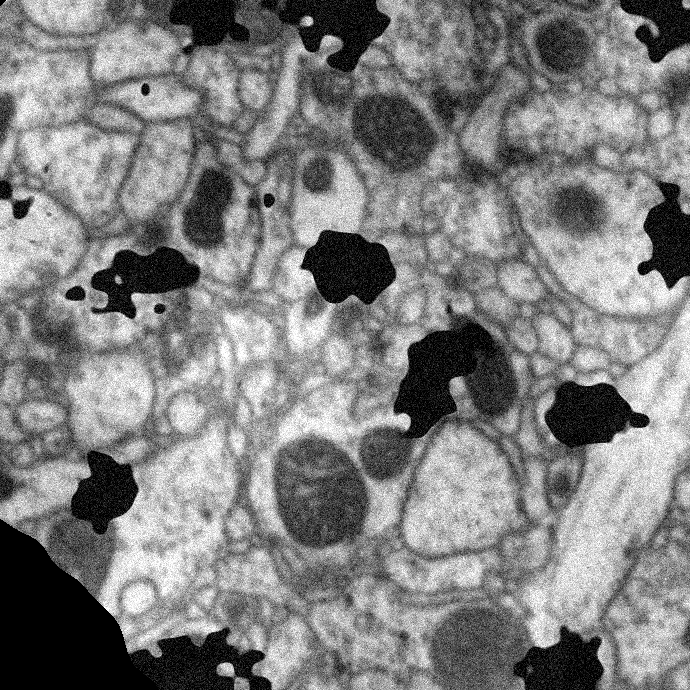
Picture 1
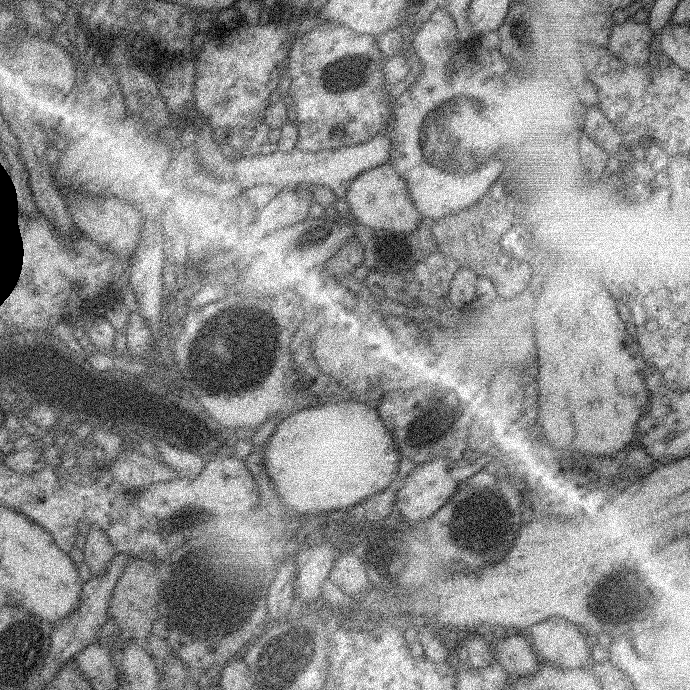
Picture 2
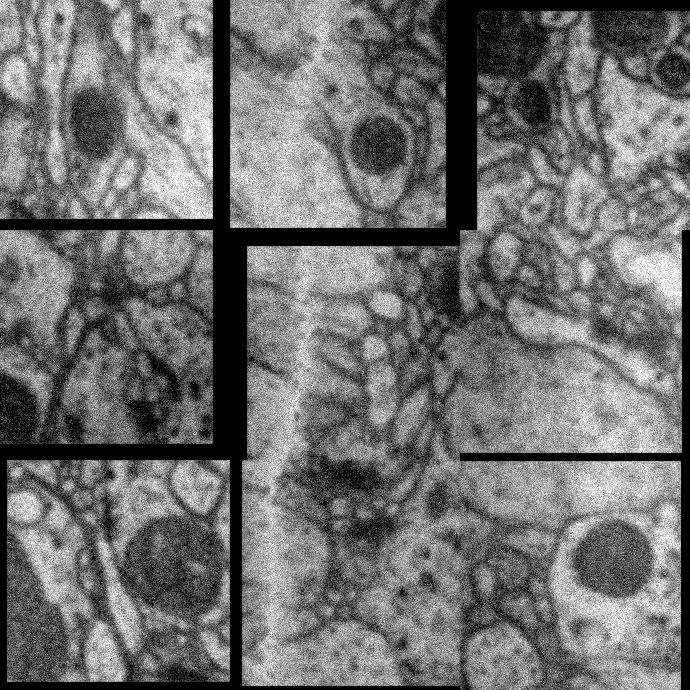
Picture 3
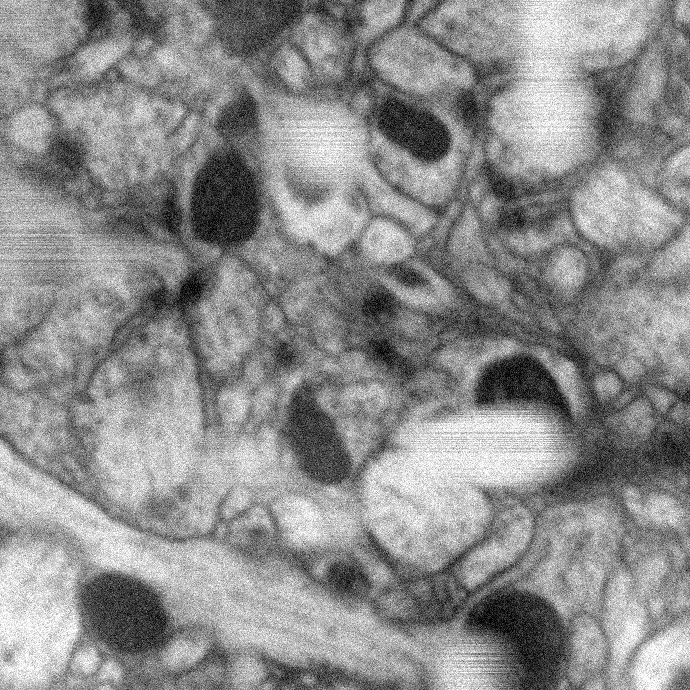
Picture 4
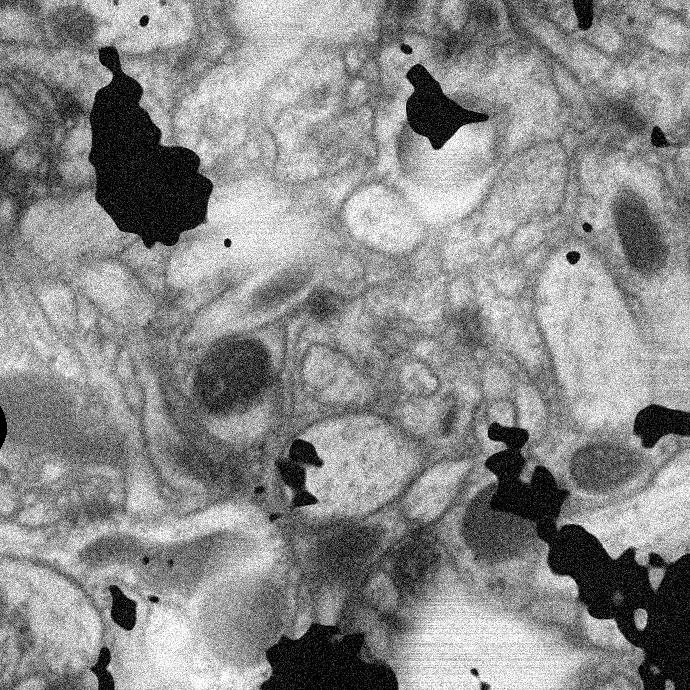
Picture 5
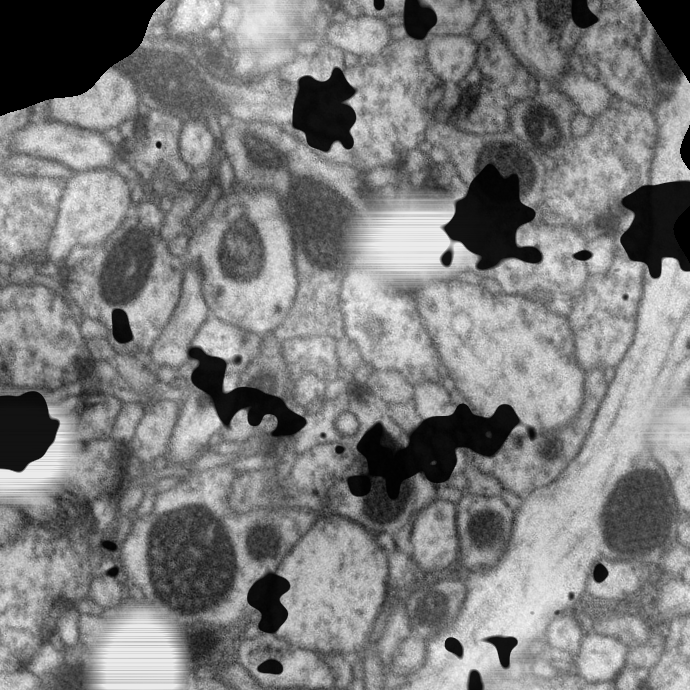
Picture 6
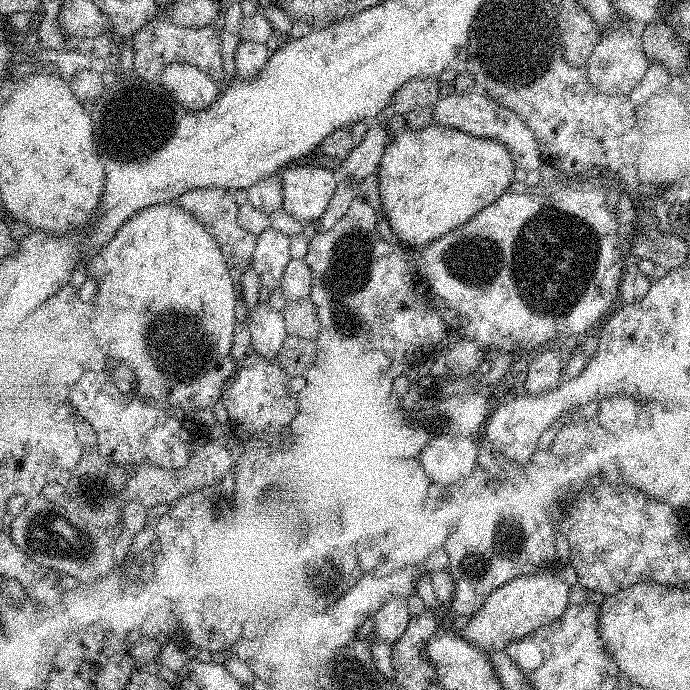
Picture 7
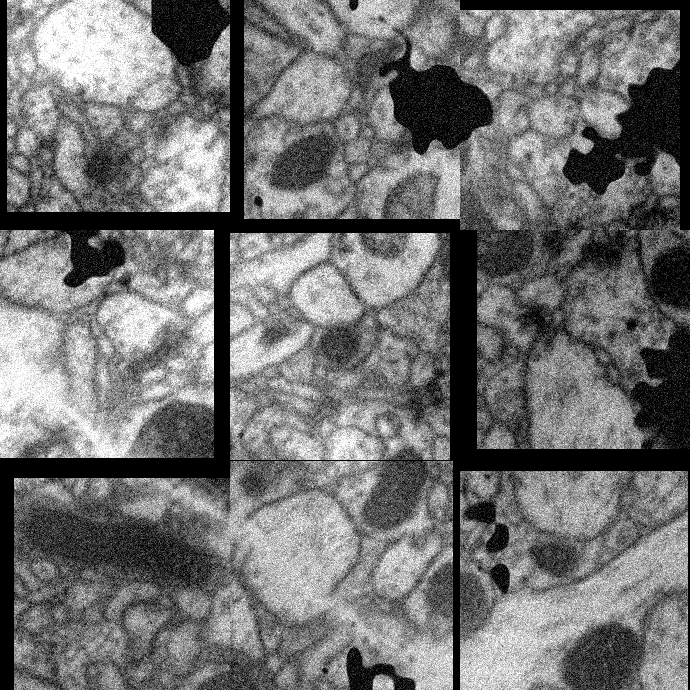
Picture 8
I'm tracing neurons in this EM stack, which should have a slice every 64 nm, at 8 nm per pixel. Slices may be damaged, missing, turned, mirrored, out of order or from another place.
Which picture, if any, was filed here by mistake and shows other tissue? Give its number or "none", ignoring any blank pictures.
3

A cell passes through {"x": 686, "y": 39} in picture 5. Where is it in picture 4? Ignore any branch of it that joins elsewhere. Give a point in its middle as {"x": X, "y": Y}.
{"x": 90, "y": 62}

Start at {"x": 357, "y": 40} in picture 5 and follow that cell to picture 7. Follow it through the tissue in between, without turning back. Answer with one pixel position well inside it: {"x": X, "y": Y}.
{"x": 521, "y": 605}

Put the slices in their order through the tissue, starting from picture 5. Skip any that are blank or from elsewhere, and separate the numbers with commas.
5, 2, 8, 6, 4, 1, 7

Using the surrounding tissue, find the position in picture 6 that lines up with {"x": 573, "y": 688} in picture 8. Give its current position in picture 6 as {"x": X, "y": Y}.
{"x": 632, "y": 548}

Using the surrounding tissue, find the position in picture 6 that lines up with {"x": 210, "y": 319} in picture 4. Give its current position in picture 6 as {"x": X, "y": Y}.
{"x": 401, "y": 316}

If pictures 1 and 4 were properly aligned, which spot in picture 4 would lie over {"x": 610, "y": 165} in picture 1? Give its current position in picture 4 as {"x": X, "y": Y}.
{"x": 89, "y": 374}

